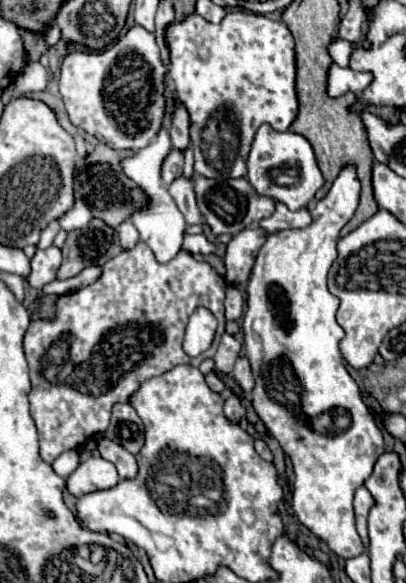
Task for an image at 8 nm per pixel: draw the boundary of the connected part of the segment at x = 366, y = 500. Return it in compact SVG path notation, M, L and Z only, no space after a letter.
M359 487L355 491L355 521L357 521L357 531L363 539L363 547L367 549L369 545L369 535L367 535L367 515L369 515L369 509L373 507L373 497L371 493L365 489L365 487Z

